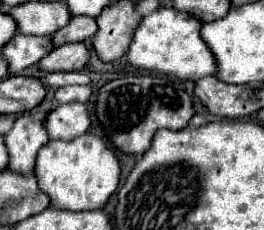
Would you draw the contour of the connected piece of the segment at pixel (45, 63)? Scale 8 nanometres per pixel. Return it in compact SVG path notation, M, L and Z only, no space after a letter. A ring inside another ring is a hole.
M84 42L64 44L54 48L46 58L40 60L40 68L46 72L70 72L84 70L90 60L90 52Z

